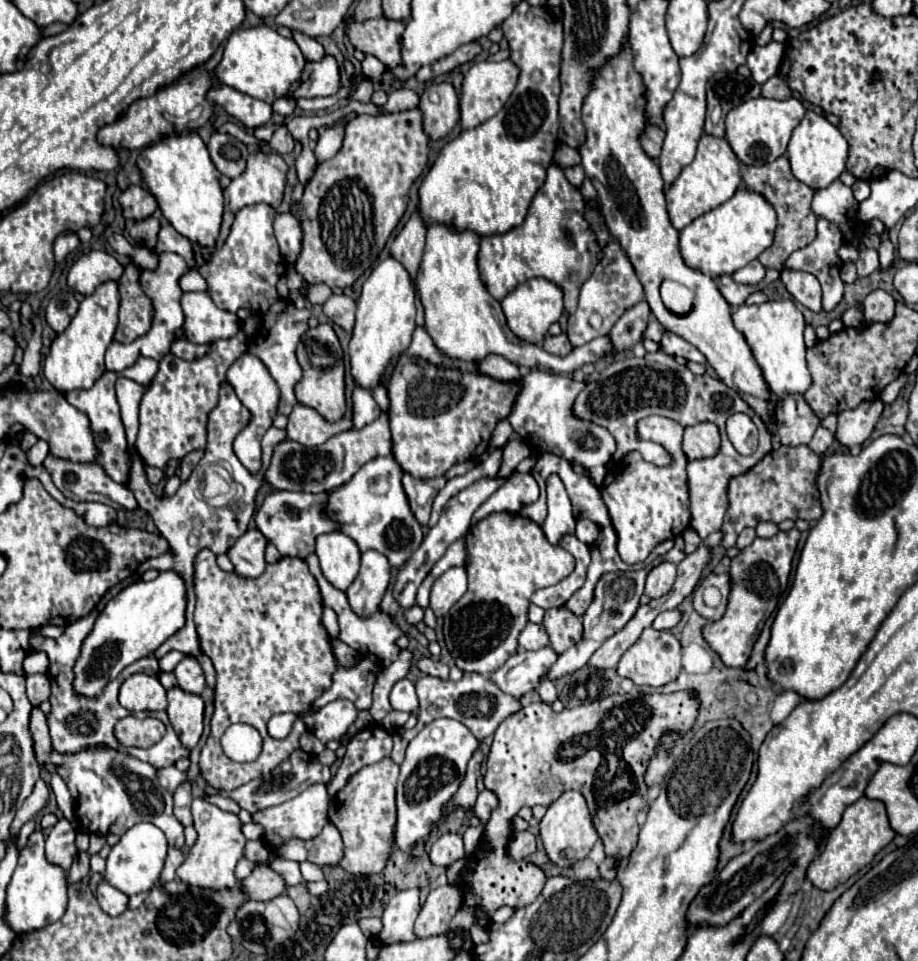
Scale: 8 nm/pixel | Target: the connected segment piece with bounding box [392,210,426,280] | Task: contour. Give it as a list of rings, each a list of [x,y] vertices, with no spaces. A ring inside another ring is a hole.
[[[416,210],[392,244],[392,256],[396,256],[396,260],[400,260],[408,268],[412,280],[416,278],[416,270],[422,260],[424,238],[426,238],[426,224],[420,212]]]

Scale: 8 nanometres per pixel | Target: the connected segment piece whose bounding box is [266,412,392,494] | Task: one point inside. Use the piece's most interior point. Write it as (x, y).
(294, 467)

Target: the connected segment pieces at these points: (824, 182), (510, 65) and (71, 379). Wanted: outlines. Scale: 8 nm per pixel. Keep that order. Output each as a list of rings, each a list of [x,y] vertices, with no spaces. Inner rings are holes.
[[[808,110],[802,122],[794,128],[790,144],[788,144],[788,158],[792,164],[794,176],[808,184],[814,190],[826,188],[832,184],[844,170],[846,170],[846,158],[848,158],[848,142],[842,136],[842,132],[830,124],[822,114]]]
[[[508,58],[500,62],[476,62],[470,66],[470,70],[464,76],[462,82],[462,98],[460,98],[460,112],[462,112],[462,128],[474,128],[482,124],[484,120],[492,118],[510,98],[512,90],[516,88],[520,68]]]
[[[108,280],[96,288],[94,294],[86,296],[80,302],[80,310],[72,318],[70,326],[56,336],[50,346],[50,356],[44,360],[44,376],[60,392],[70,390],[88,390],[94,382],[106,372],[104,352],[114,340],[118,328],[118,310],[120,310],[120,286],[116,280]]]

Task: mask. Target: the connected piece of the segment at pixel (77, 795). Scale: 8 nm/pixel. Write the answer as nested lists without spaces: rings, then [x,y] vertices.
[[[40,708],[32,710],[32,740],[36,744],[36,758],[40,760],[40,766],[48,772],[58,772],[68,784],[76,816],[84,828],[90,832],[112,832],[122,836],[138,822],[152,822],[166,834],[170,846],[184,846],[184,826],[172,814],[172,794],[160,788],[156,770],[150,764],[110,748],[88,748],[88,752],[80,752],[76,756],[60,756],[50,746],[46,718]]]

